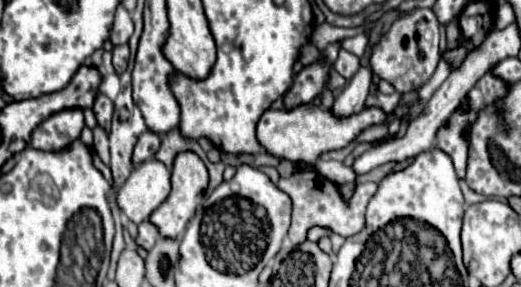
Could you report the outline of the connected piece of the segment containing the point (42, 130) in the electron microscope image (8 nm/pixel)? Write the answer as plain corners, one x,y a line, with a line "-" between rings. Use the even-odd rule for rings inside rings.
61,110
35,128
31,136
31,146
45,152
57,152
77,140
83,126
85,122
81,110

